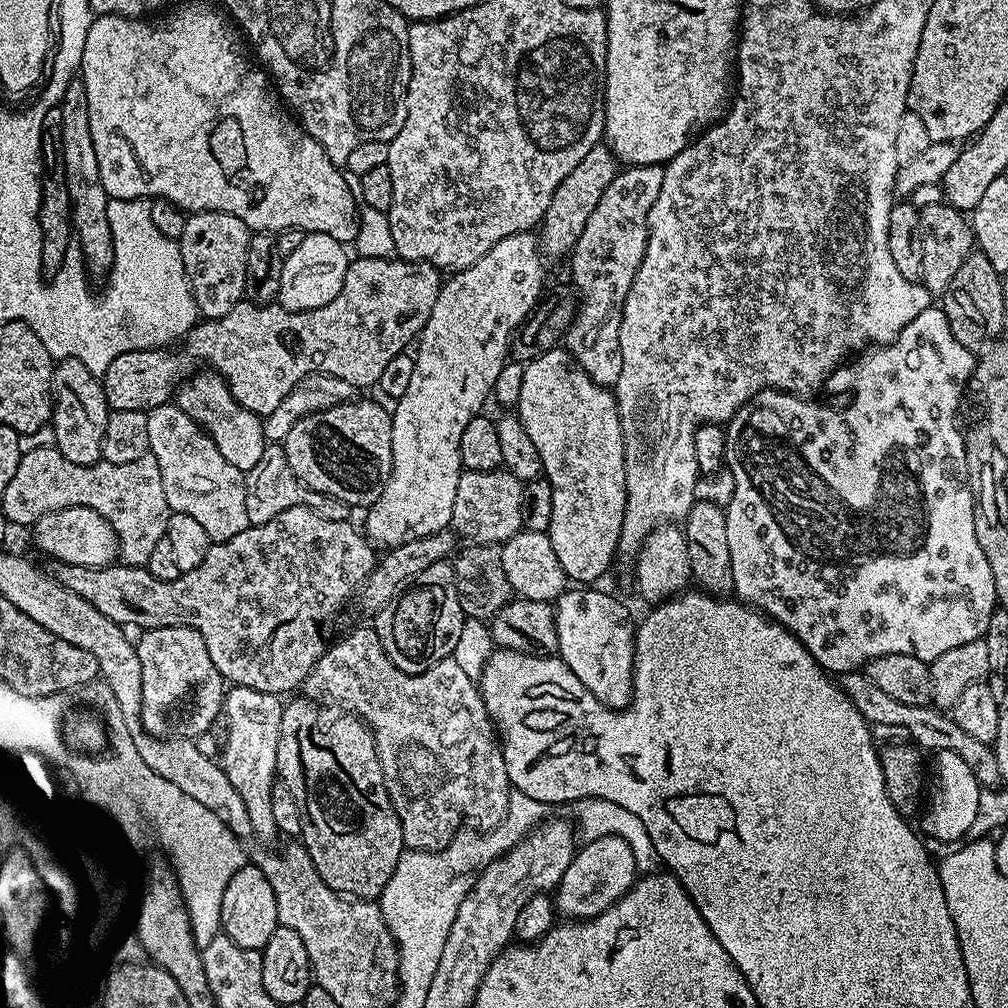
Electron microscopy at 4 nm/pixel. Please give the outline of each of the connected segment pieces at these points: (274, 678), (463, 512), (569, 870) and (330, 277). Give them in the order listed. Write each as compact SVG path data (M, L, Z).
M299 504L290 510L282 510L282 514L278 514L278 518L270 518L270 522L251 525L246 530L242 530L242 534L234 534L234 538L209 543L206 558L202 558L202 562L198 562L198 566L194 566L194 570L182 572L178 578L173 580L159 580L154 578L154 574L148 572L147 567L133 566L125 562L107 564L104 568L56 562L51 565L53 568L50 568L50 575L58 582L62 582L62 586L66 586L66 590L74 590L74 594L86 598L86 602L90 602L95 608L102 610L102 614L106 614L106 618L110 618L114 623L121 626L133 624L134 627L140 628L139 630L165 628L166 626L186 626L198 630L198 634L202 634L202 638L206 642L206 650L210 650L210 659L214 662L214 666L218 666L221 676L229 685L238 688L253 688L254 690L269 692L271 696L280 696L285 694L284 692L294 691L295 688L297 691L303 685L304 680L310 674L310 670L314 670L314 666L325 652L324 624L330 623L343 610L344 603L351 596L353 599L359 593L369 574L376 569L378 563L377 549L357 525L356 528L348 520L322 518L314 509Z
M497 470L494 472L469 472L461 471L458 478L458 490L454 493L454 510L452 511L451 527L454 529L457 537L473 544L498 544L503 545L514 534L522 531L524 523L522 522L522 490L524 484L514 474L506 470Z
M617 836L591 840L577 851L570 866L566 866L566 874L562 874L554 892L556 911L572 922L595 920L598 914L605 912L613 902L626 895L637 879L636 859L628 843Z
M305 234L300 245L284 257L279 304L291 312L309 312L318 306L326 306L326 302L334 302L342 290L342 282L350 263L350 256L344 252L347 252L345 245L330 238L330 234Z

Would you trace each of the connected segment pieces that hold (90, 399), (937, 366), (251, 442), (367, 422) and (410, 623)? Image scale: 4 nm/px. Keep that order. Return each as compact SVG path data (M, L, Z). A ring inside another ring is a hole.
M78 358L57 359L52 369L52 419L50 435L55 448L70 462L94 464L105 455L103 439L110 409L101 377L86 370Z
M930 306L926 310L922 310L922 314L918 314L918 318L914 318L914 322L907 324L892 339L891 344L873 347L871 350L865 351L860 358L860 365L856 368L856 381L852 384L852 401L841 412L835 412L828 404L819 404L818 401L812 400L816 398L805 398L800 394L782 392L778 388L765 388L753 400L745 402L726 424L726 444L728 447L726 464L734 476L733 500L726 507L726 535L728 535L730 545L730 566L734 566L735 595L743 603L763 612L765 616L777 620L787 632L795 634L802 642L802 646L806 646L810 655L832 674L843 674L863 669L869 660L878 658L882 654L910 654L925 662L936 660L942 654L946 654L946 650L954 650L954 646L966 646L966 642L983 640L990 626L990 618L998 607L996 591L994 590L994 574L990 574L990 562L986 562L986 554L982 554L982 546L978 546L978 534L974 530L976 502L968 479L968 463L966 462L966 446L964 445L965 433L962 428L960 432L959 426L956 425L956 407L959 406L964 392L966 396L966 385L971 381L972 372L976 369L977 353L966 350L966 346L962 346L962 342L958 342L958 338L954 338L954 330L950 330L950 321L946 318L943 307Z
M197 371L197 376L192 381L189 379L181 383L175 393L174 403L207 432L209 438L218 446L218 454L222 454L222 458L226 458L230 466L238 466L238 470L246 474L254 470L254 465L258 463L258 458L262 458L262 450L266 446L263 419L237 402L219 372L207 371Z
M353 398L345 404L330 406L330 410L322 410L294 422L290 426L290 434L282 441L286 458L290 462L290 470L308 488L327 496L338 498L350 506L364 504L370 506L386 490L386 482L390 482L392 473L392 413L386 407L375 404L372 400Z
M448 560L422 570L420 579L411 584L397 600L375 613L374 627L384 653L406 674L422 674L438 662L451 657L466 617L458 602L456 570Z

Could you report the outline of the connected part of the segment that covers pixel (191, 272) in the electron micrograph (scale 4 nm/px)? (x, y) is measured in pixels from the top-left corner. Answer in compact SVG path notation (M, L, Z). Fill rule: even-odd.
M193 212L179 240L178 263L186 270L201 317L213 320L245 299L246 254L253 233L229 212Z

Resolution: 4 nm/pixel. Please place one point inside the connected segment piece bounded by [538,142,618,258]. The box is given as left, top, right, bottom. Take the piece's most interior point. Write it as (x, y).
(578, 193)

